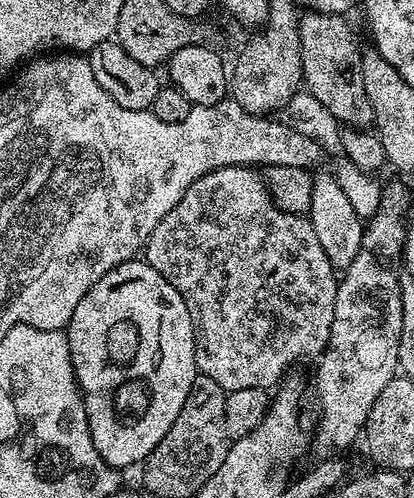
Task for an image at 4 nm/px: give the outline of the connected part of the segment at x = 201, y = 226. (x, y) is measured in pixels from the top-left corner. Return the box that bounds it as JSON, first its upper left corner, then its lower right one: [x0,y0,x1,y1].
[146,167,338,393]

